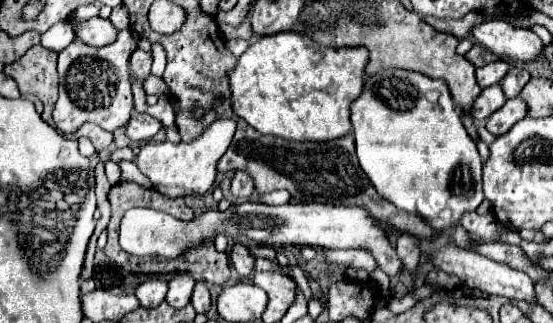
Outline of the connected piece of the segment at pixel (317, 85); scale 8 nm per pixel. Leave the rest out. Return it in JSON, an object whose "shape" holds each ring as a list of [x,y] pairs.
{"shape":[[[287,31],[271,37],[259,37],[237,61],[237,67],[229,71],[233,91],[233,113],[247,121],[261,135],[275,135],[287,141],[333,141],[345,137],[351,131],[349,107],[363,91],[363,71],[369,61],[367,49],[331,49],[317,43],[309,43],[303,35]]]}

